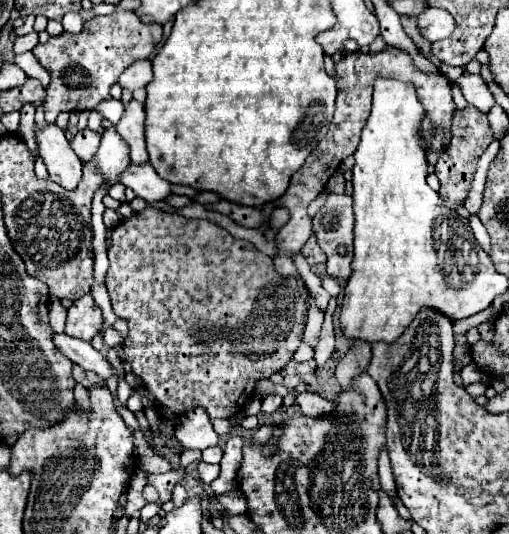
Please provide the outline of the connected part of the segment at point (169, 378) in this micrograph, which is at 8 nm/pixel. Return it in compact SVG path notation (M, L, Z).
M146 206L142 212L132 214L130 218L122 220L114 230L110 238L110 248L108 248L108 258L110 258L110 268L106 274L106 288L112 300L112 310L116 316L128 320L128 338L124 340L124 360L132 364L132 372L138 374L146 386L156 398L156 410L162 414L164 420L176 422L178 414L184 414L196 406L202 406L208 416L214 418L232 418L242 412L246 400L252 398L254 394L254 384L260 378L270 378L274 372L282 370L286 362L294 356L296 348L302 342L304 334L304 324L306 324L306 312L308 312L308 292L304 288L304 282L300 276L296 278L282 278L274 272L272 258L262 254L254 244L248 240L236 240L230 236L226 230L216 226L210 220L192 220L184 218L180 214L168 214L162 212L160 208Z

